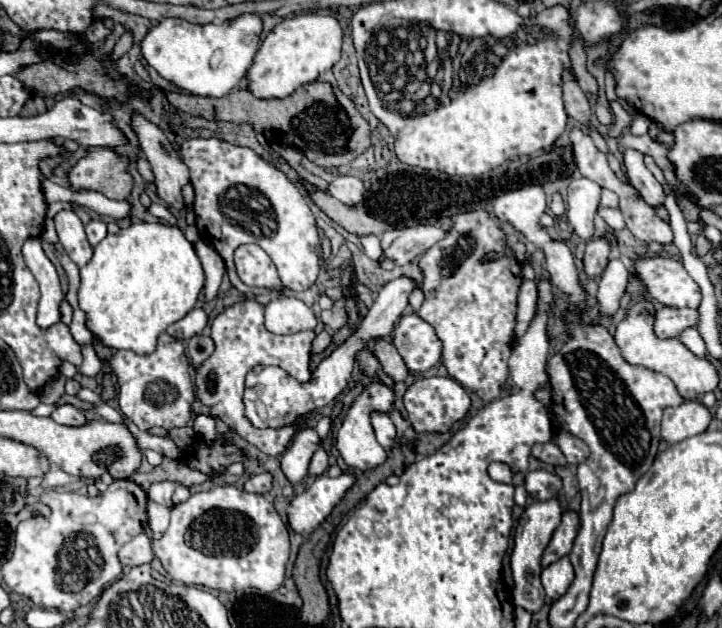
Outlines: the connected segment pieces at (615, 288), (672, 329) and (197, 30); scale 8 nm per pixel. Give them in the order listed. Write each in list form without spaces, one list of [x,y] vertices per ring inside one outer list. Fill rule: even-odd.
[[[619,258],[609,260],[599,280],[599,292],[597,292],[597,306],[601,316],[613,316],[619,310],[619,300],[625,294],[627,278],[629,278],[627,266]]]
[[[669,306],[657,308],[655,312],[655,334],[659,338],[679,338],[685,328],[695,328],[699,312],[693,308],[669,310]]]
[[[241,14],[223,24],[191,24],[181,18],[161,18],[145,36],[141,50],[149,66],[165,80],[197,96],[227,96],[247,74],[261,44],[263,22],[259,14]]]

